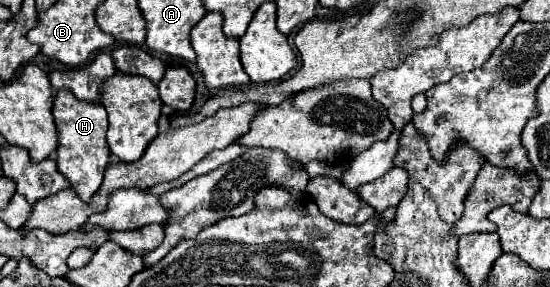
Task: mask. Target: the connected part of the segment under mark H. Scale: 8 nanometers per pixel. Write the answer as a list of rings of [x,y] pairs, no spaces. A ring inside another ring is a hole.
[[[59,89],[53,99],[53,117],[57,125],[57,169],[83,201],[89,201],[103,181],[103,173],[109,163],[109,147],[105,141],[107,133],[107,111],[99,103],[87,103],[77,99],[69,89]]]

